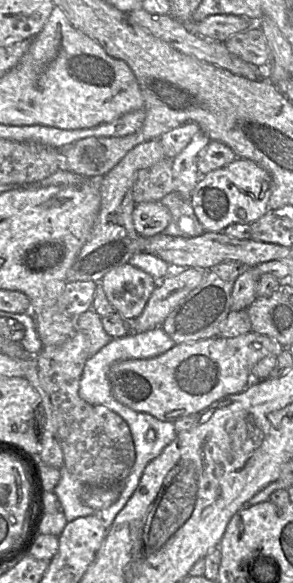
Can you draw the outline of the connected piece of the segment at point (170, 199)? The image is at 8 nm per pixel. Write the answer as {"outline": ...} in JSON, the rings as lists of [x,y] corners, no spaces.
{"outline":[[[173,192],[166,195],[159,202],[166,206],[172,215],[172,220],[162,232],[163,234],[191,238],[200,236],[205,232],[189,199]]]}

